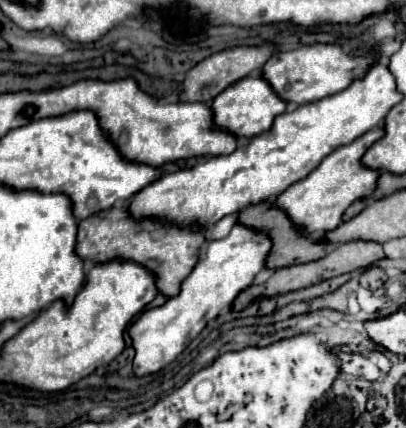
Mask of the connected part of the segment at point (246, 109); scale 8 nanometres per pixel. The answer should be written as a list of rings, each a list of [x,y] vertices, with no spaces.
[[[250,75],[224,89],[214,99],[212,109],[214,117],[218,117],[218,125],[226,125],[226,129],[230,129],[230,133],[238,133],[238,137],[254,137],[270,129],[274,119],[286,111],[286,101],[278,97],[278,93],[262,75]]]

